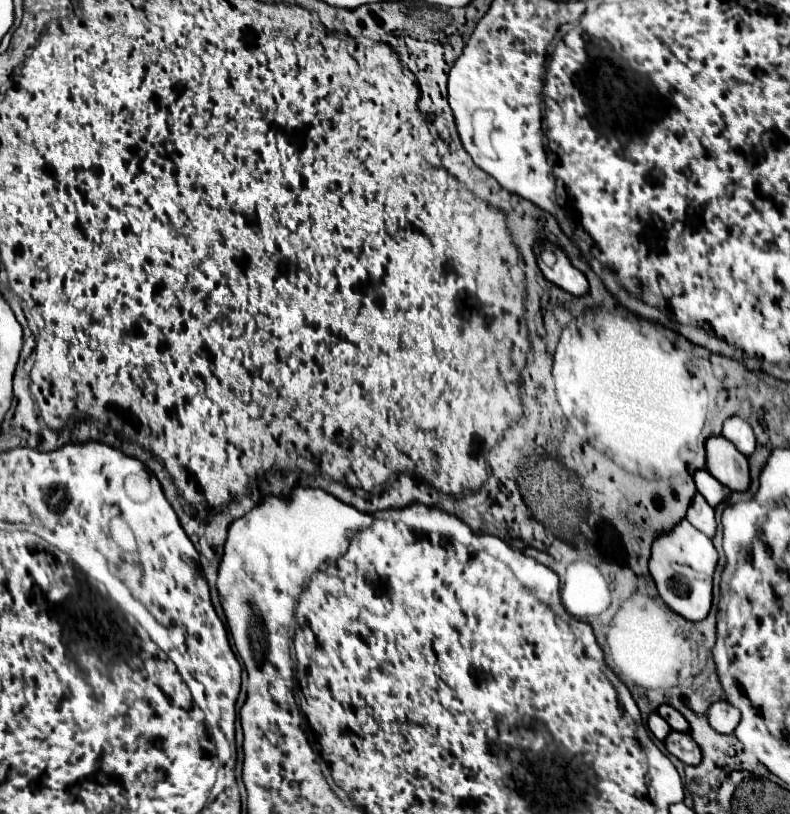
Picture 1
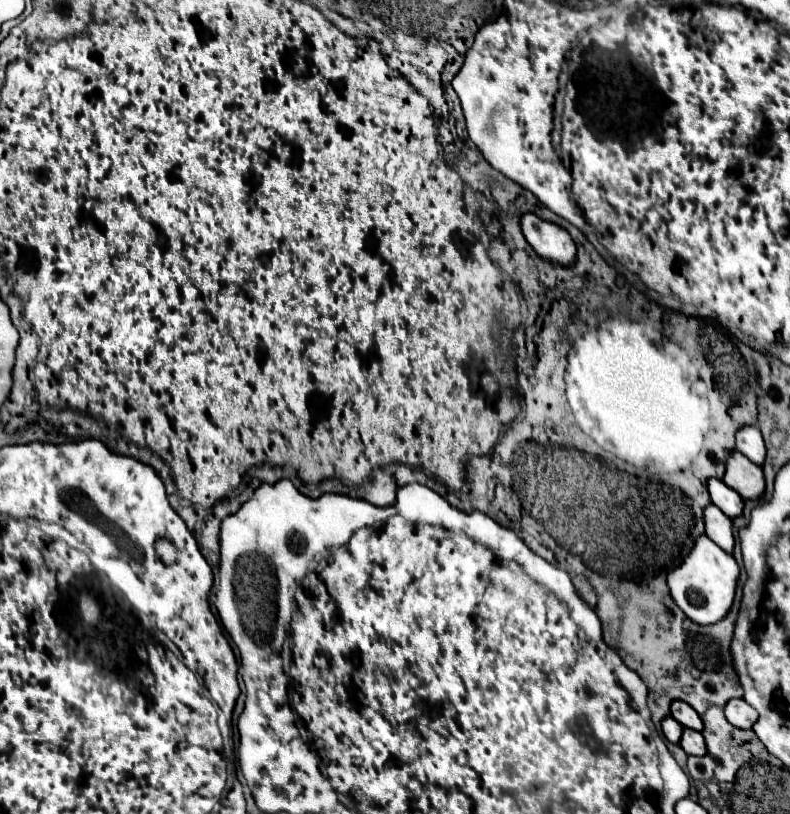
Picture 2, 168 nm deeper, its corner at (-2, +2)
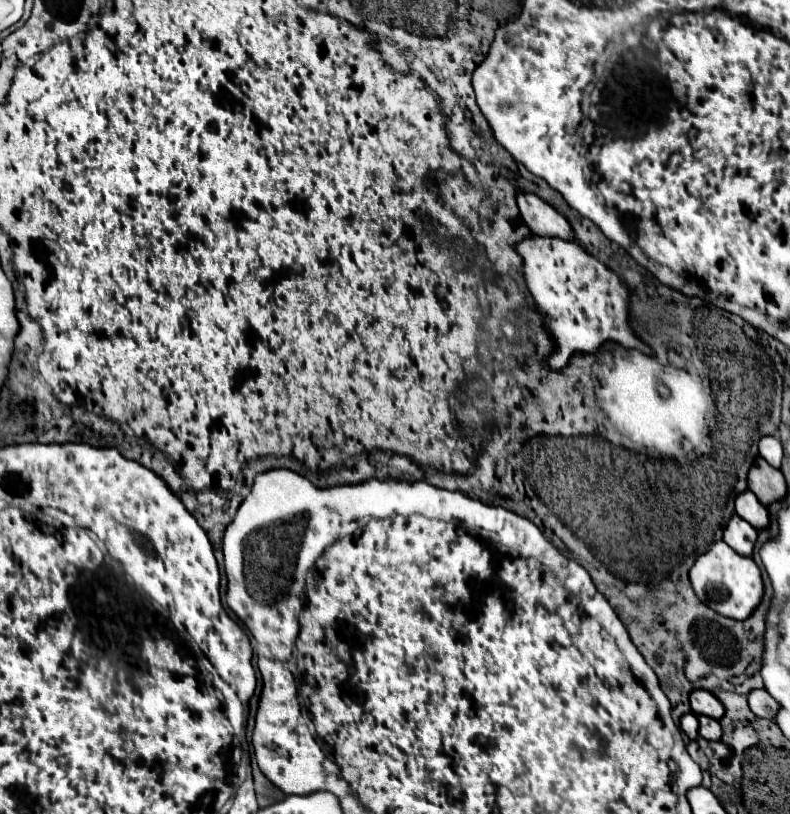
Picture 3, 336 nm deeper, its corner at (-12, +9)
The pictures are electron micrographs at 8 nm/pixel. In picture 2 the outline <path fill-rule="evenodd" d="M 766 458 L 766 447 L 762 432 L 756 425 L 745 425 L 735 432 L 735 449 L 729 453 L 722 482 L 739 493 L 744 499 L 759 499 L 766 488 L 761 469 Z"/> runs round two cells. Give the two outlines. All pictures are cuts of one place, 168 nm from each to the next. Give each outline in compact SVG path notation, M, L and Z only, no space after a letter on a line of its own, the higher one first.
M745 425L735 432L735 449L757 466L762 466L766 458L766 447L762 432L756 425Z
M734 449L729 453L722 482L744 499L759 499L766 488L762 466Z

